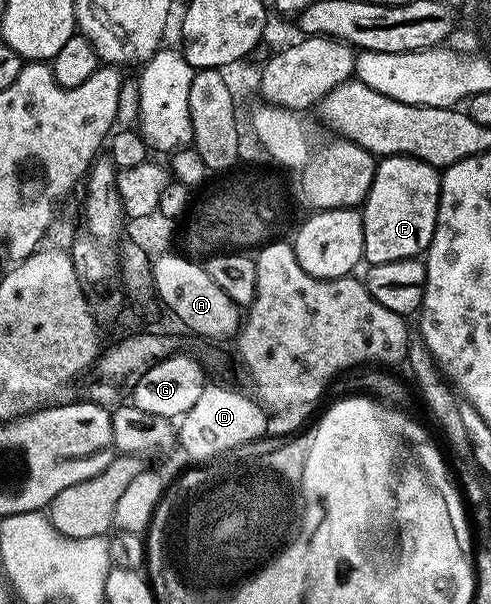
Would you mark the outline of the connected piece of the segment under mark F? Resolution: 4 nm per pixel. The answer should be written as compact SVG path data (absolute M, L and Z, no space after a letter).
M384 156L374 165L372 186L365 200L360 205L362 225L364 226L364 250L362 251L367 265L397 260L413 260L421 257L432 242L436 230L436 214L440 202L442 177L439 169L428 162L420 162L411 156Z

